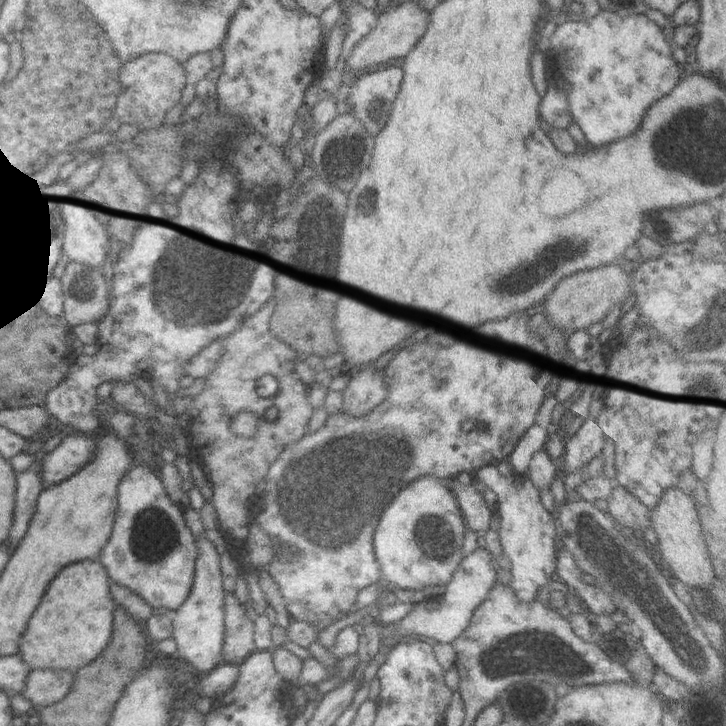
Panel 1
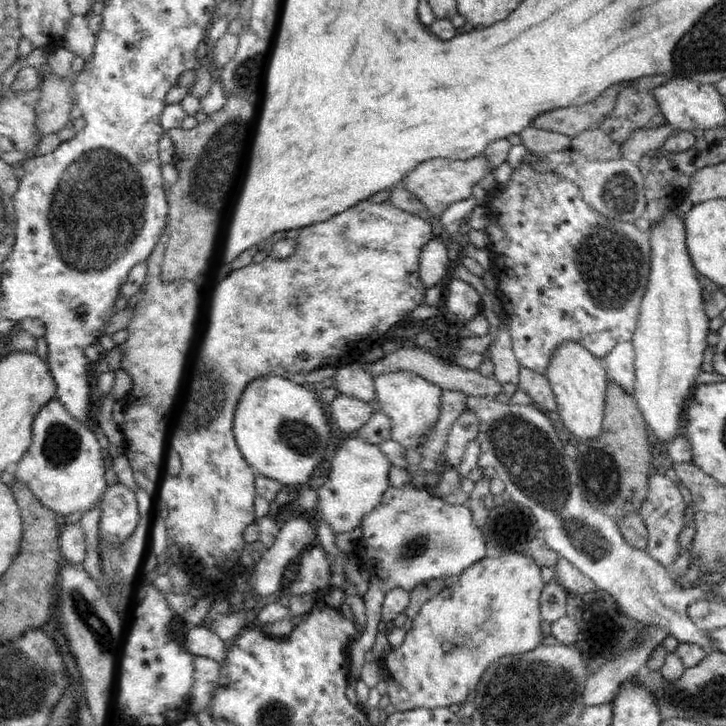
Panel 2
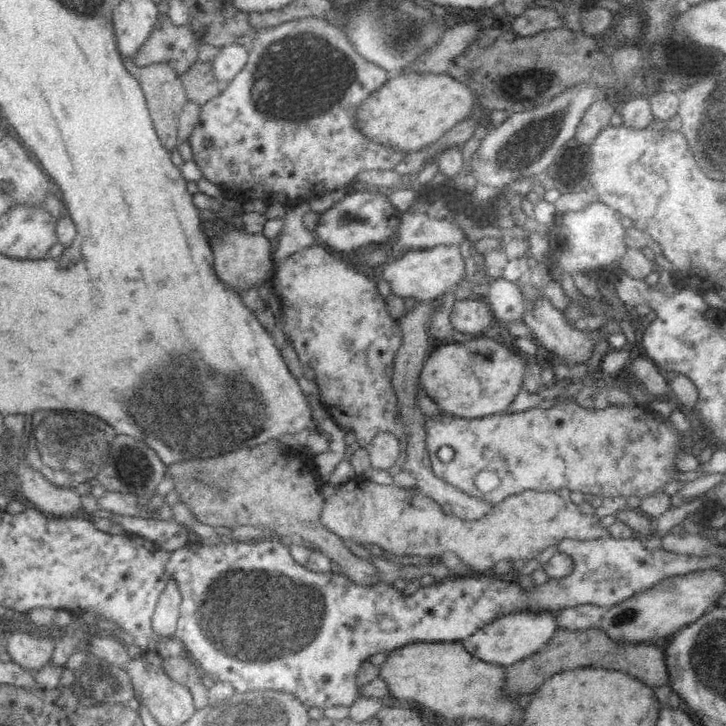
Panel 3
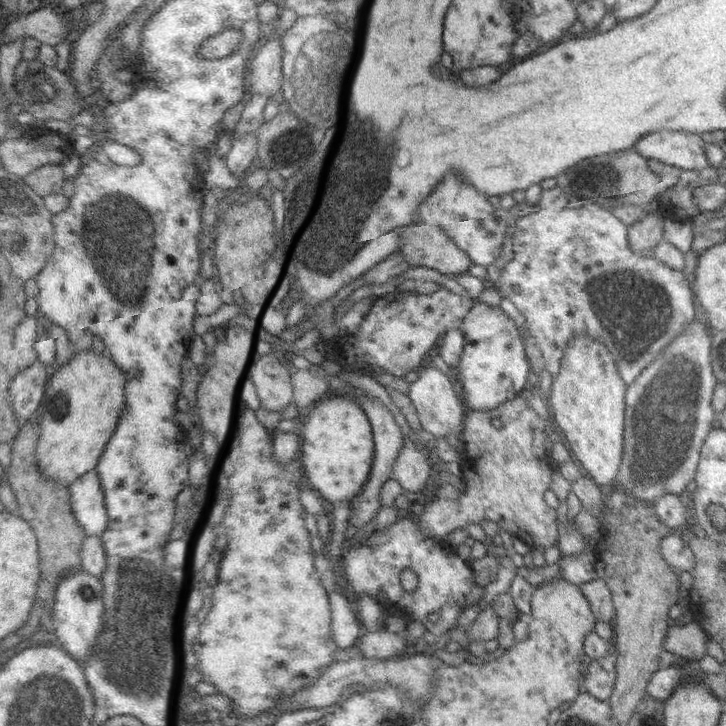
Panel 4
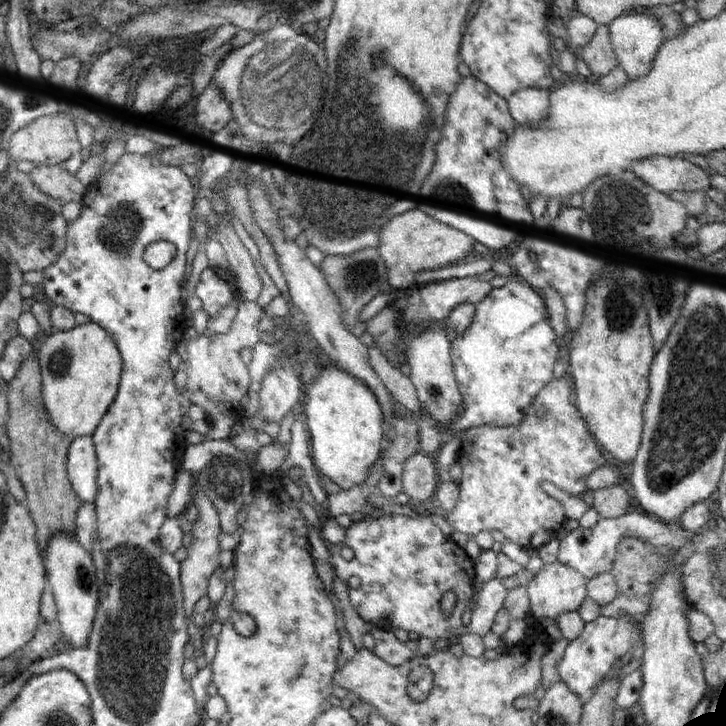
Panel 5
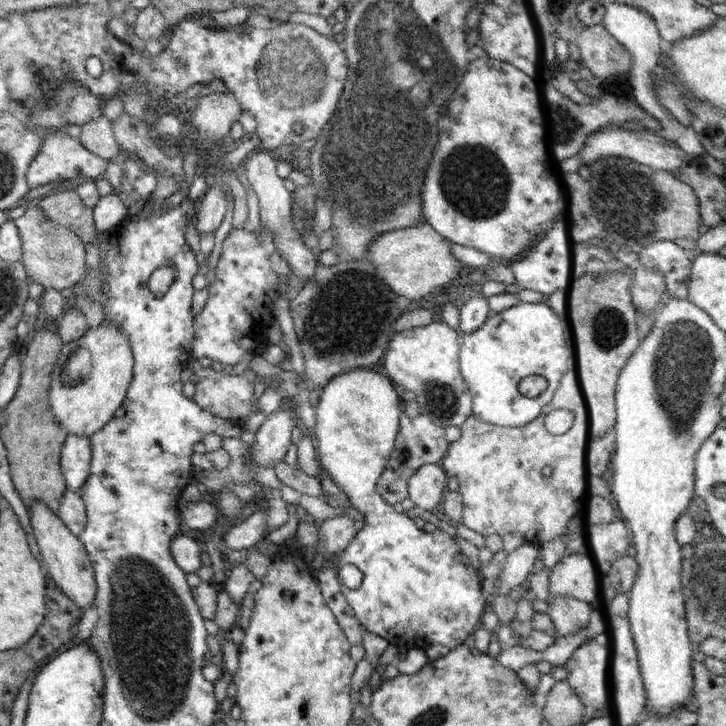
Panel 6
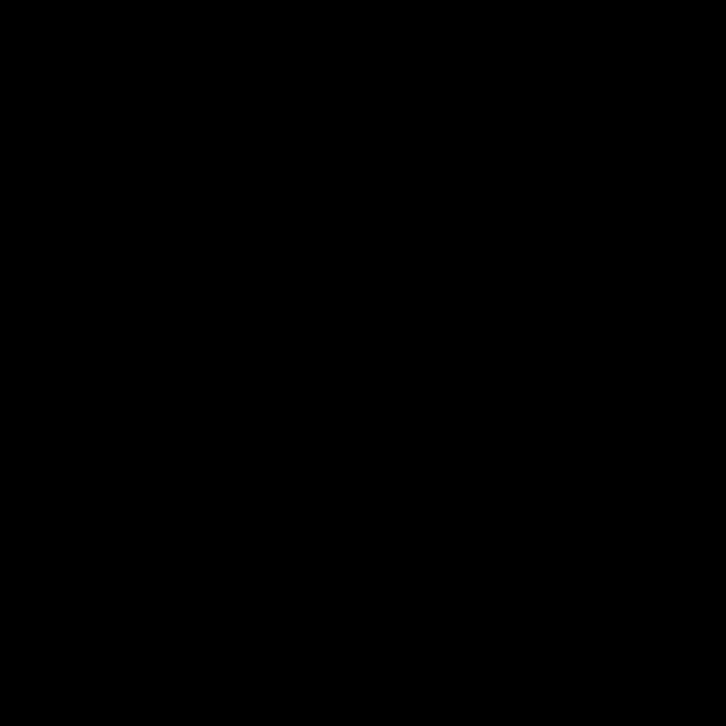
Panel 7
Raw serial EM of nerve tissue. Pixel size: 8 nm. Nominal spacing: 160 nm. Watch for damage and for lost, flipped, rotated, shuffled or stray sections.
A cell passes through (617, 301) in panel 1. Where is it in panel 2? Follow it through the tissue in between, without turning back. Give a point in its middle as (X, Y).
(440, 182)

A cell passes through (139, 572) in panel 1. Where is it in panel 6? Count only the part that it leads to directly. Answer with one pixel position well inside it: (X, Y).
(76, 462)

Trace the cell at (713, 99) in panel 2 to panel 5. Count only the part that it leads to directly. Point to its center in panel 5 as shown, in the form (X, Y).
(662, 173)

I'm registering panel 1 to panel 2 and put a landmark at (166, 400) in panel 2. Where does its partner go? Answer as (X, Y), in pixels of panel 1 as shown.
(257, 481)

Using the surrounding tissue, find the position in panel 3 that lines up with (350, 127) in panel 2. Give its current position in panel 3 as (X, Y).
(178, 327)

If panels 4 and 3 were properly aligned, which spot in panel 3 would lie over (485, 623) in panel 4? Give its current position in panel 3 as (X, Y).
(620, 248)

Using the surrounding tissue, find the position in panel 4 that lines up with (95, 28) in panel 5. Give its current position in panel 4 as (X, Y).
(90, 4)

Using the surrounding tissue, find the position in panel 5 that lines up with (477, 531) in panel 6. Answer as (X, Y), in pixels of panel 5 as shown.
(475, 532)

